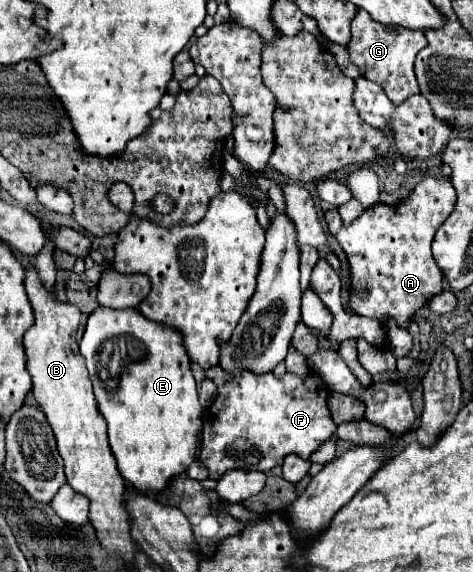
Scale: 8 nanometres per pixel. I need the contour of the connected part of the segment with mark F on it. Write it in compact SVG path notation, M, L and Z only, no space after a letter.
M219 366L209 368L205 374L219 390L215 402L205 412L199 456L213 480L219 480L231 468L267 472L281 466L287 454L309 458L321 444L331 440L337 428L327 408L327 384L313 372L307 380L295 374L285 374L281 380L273 374L255 376L253 372L233 376Z

